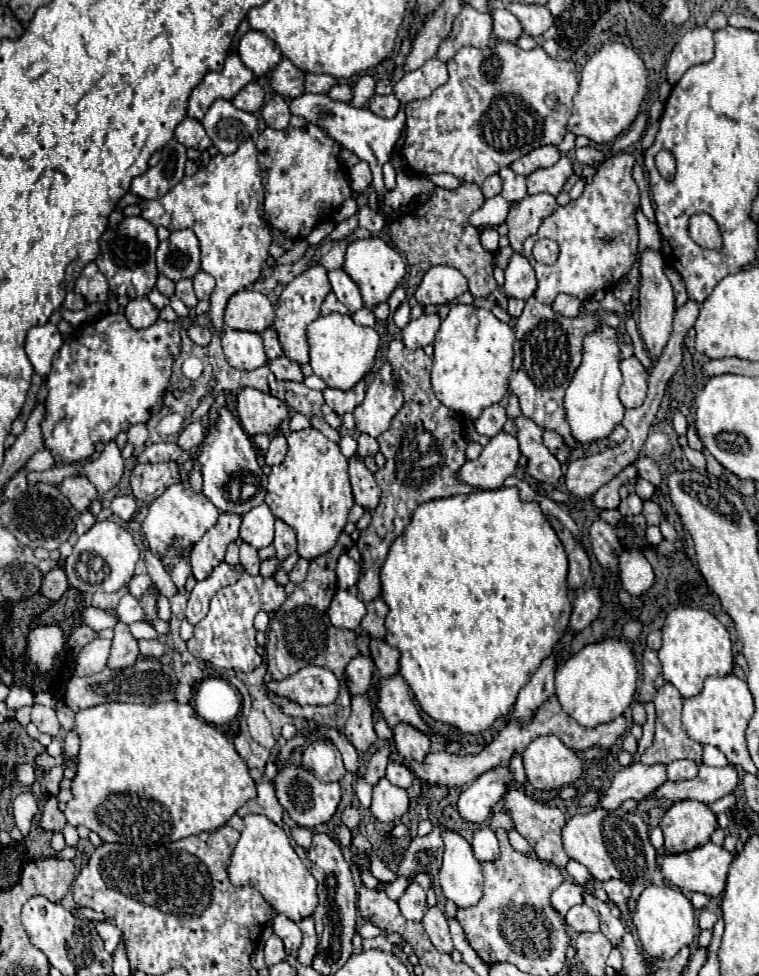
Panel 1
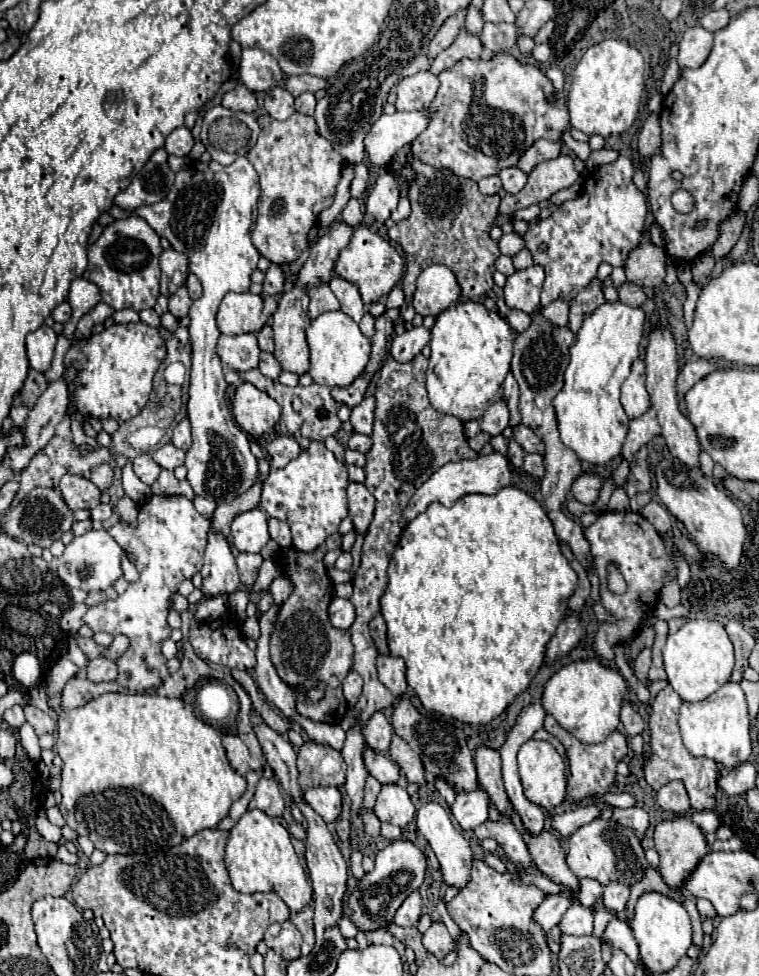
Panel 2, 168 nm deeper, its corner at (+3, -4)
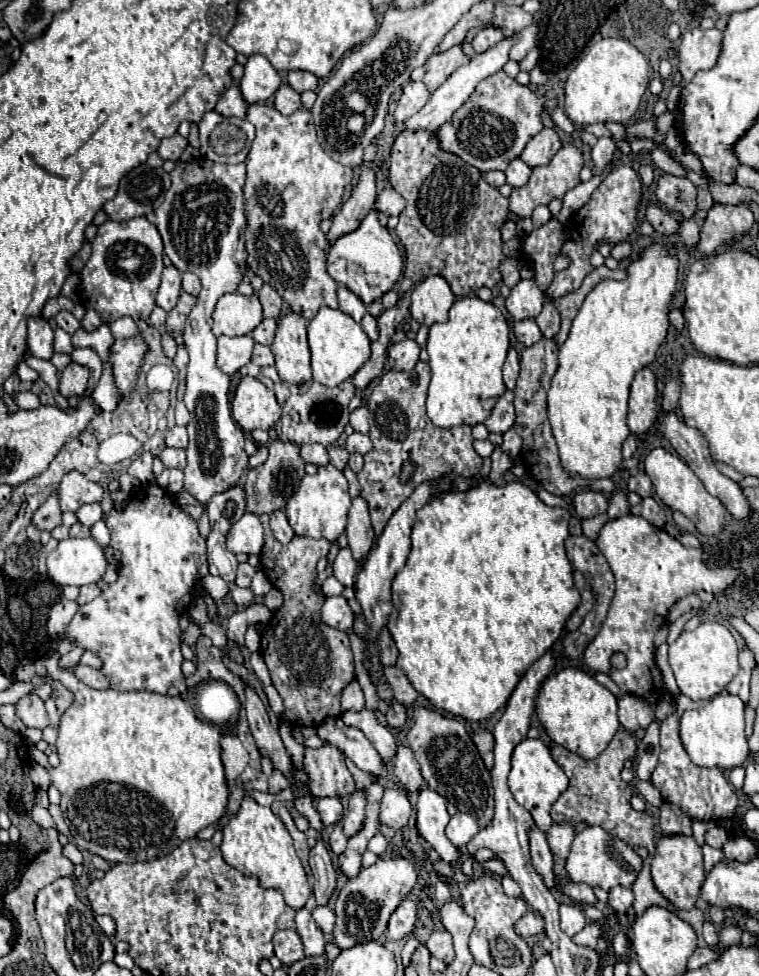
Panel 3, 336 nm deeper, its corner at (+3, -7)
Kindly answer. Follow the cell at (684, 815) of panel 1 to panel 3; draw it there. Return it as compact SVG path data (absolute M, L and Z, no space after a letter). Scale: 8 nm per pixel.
M674 834L674 836L662 836L656 844L656 854L652 858L652 880L658 892L668 898L676 908L688 910L696 904L698 890L704 882L706 870L702 864L702 848L696 844L692 836Z

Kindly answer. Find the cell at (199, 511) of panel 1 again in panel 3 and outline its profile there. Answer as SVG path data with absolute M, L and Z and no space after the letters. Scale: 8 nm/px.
M156 484L134 494L128 500L126 508L112 508L112 512L106 516L106 526L112 536L110 546L122 552L122 568L118 570L118 580L110 584L96 600L78 608L76 616L66 628L66 636L72 636L78 646L96 652L102 658L102 672L110 680L112 690L148 690L166 694L170 684L178 684L184 680L180 670L184 658L180 654L182 632L178 628L178 618L192 600L192 586L200 580L198 568L206 562L206 540L200 536L196 520Z

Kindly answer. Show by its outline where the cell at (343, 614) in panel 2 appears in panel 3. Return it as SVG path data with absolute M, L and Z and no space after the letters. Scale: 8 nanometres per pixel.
M328 596L324 606L322 606L322 620L342 632L350 632L352 630L352 622L354 622L354 612L350 610L346 598L342 596Z

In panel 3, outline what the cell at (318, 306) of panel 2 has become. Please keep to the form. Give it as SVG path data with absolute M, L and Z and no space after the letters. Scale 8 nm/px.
M252 104L248 108L248 122L256 126L254 146L246 158L246 250L248 250L248 270L258 274L266 284L270 284L288 306L302 314L304 320L312 320L322 306L338 308L336 302L336 288L338 284L326 272L326 236L320 230L320 222L332 218L334 212L340 208L344 186L352 180L352 168L342 166L340 162L332 160L320 146L316 138L316 128L312 114L308 110L296 110L292 116L282 116L274 106L266 104Z

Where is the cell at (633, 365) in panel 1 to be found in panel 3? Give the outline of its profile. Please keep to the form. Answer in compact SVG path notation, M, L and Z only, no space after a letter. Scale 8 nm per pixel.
M650 368L636 372L628 400L628 428L632 434L650 430L656 418L656 376Z

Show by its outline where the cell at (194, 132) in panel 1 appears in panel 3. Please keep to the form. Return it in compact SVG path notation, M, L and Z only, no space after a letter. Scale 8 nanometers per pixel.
M174 134L174 136L162 140L158 154L162 156L162 160L180 160L180 154L184 152L186 146L188 146L188 140L180 134Z

